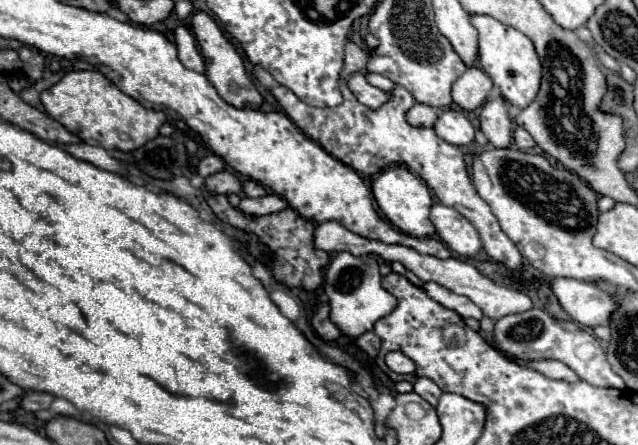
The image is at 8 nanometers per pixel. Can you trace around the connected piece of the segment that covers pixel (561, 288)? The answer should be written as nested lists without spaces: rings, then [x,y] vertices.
[[[552,278],[548,286],[550,290],[554,290],[554,296],[558,298],[560,306],[570,314],[570,318],[590,328],[598,324],[608,324],[608,318],[616,308],[616,302],[608,292],[582,280]]]

